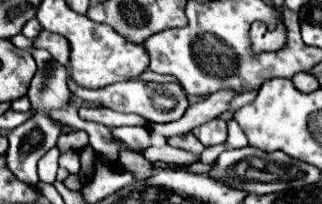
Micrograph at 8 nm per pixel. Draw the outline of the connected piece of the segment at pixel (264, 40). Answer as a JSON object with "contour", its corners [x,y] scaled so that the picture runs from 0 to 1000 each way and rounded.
{"contour":[[[814,103],[783,113],[776,191],[783,191],[789,250],[863,250],[888,211],[876,132],[857,132],[851,152],[839,152]]]}

